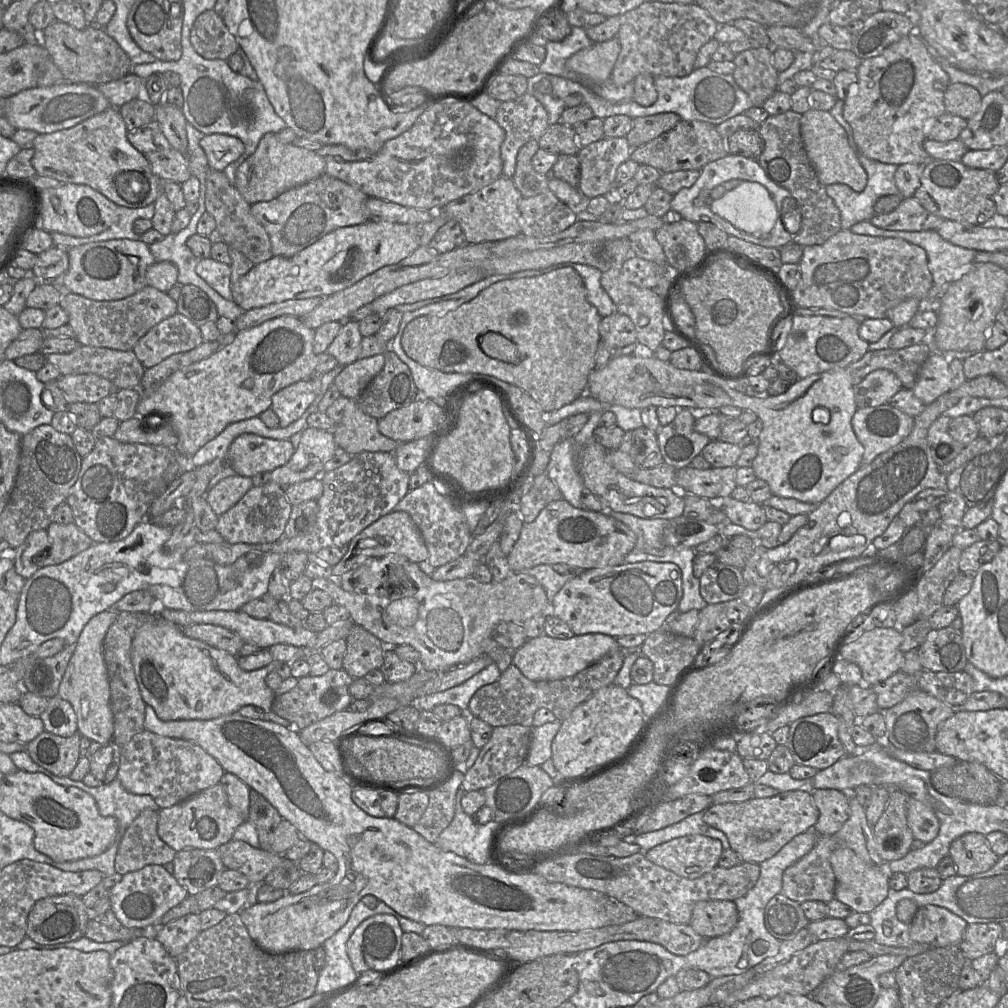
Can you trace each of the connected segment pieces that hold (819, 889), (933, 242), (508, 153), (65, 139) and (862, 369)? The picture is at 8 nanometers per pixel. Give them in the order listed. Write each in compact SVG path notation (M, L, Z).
M819 836L812 850L784 871L782 893L799 904L834 899L836 878L830 856L839 846L835 837Z
M861 221L854 224L850 230L855 234L889 237L889 238L901 238L907 242L920 246L927 254L928 268L933 277L933 285L924 300L919 303L919 311L933 310L937 313L941 298L947 289L947 287L954 281L958 280L961 276L961 272L970 267L974 263L976 255L975 250L966 249L964 247L956 246L946 240L944 240L935 230L929 231L892 231L878 228L871 224L869 221Z
M528 92L509 101L501 102L495 121L505 131L501 145L503 176L512 178L519 150L531 139L537 139L549 127L548 113L544 106Z
M110 107L71 128L38 134L32 166L36 174L61 183L88 185L118 206L146 207L162 193L164 181L153 173L146 156L132 146L127 132L119 110Z
M924 342L902 349L868 350L861 359L849 364L845 369L853 387L870 372L886 369L899 378L903 388L912 389L919 370L929 355L930 348Z

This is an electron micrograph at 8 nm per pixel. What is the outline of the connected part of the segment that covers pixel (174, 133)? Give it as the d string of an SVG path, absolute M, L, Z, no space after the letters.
M163 101L156 105L155 119L171 147L186 156L188 148L187 120L182 109Z

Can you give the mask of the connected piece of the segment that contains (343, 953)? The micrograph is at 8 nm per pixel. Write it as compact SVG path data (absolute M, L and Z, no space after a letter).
M360 900L353 908L346 924L342 928L340 928L333 936L325 940L322 944L326 952L326 959L323 969L318 974L318 982L315 988L316 994L323 994L322 996L331 996L337 991L345 988L346 986L352 983L356 984L355 980L358 979L358 975L353 969L351 961L347 955L346 943L350 938L351 934L354 932L354 930L359 926L359 924L361 924L367 918L376 914L389 914L396 917L403 932L414 932L416 934L421 935L421 933L426 927L425 925L419 922L410 920L399 915L396 911L394 911L392 908L390 908L381 901L379 901L378 905L375 908L370 909Z

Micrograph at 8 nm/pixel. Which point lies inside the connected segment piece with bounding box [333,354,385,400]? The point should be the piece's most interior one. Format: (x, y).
(352, 380)

